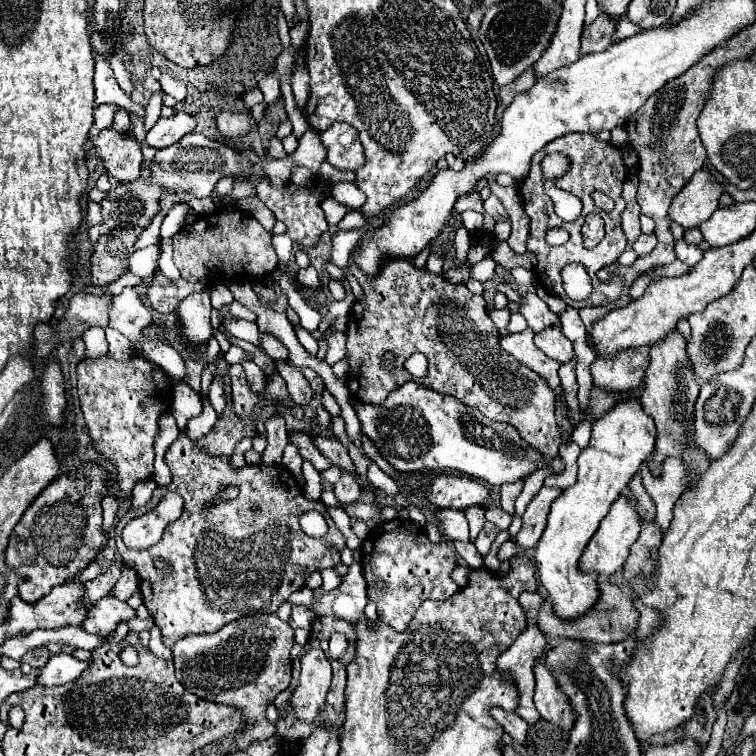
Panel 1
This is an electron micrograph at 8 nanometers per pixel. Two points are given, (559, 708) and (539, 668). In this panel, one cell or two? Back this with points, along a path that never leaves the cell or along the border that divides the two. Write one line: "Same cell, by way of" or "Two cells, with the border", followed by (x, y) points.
Same cell, by way of (547, 690)

